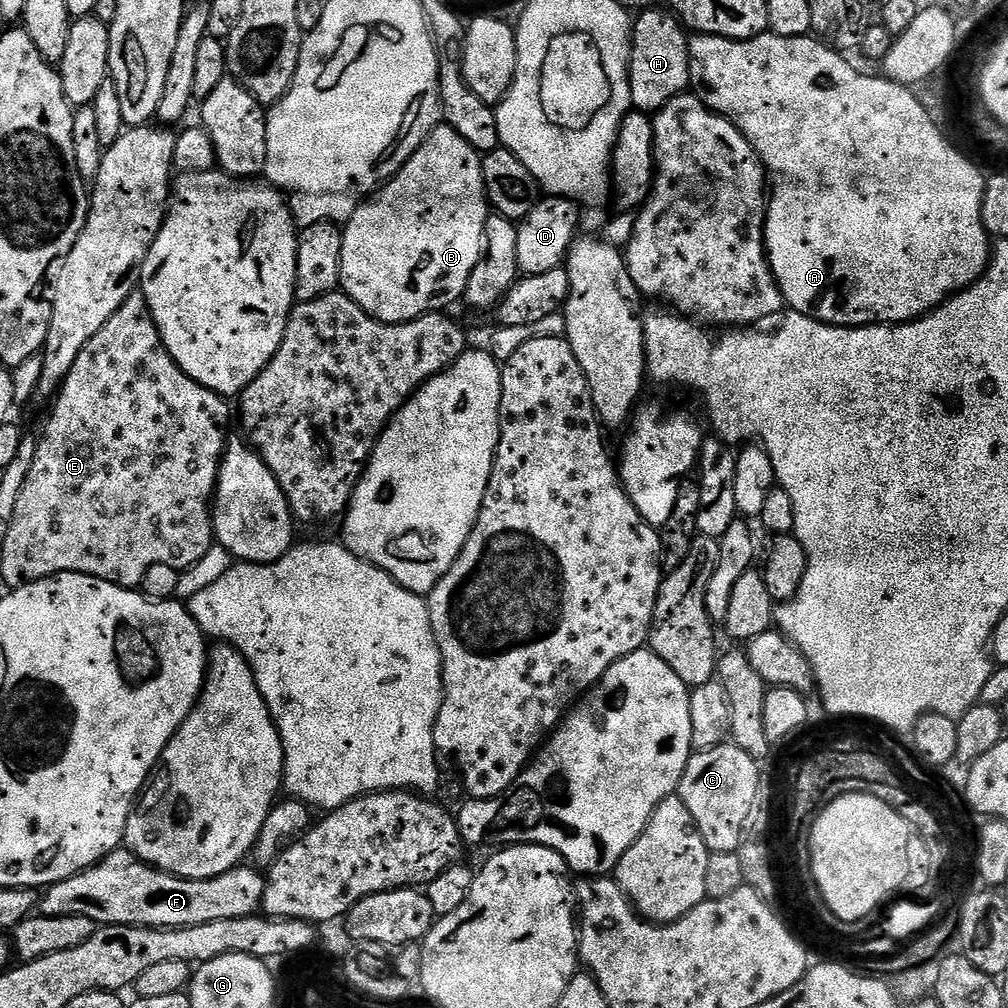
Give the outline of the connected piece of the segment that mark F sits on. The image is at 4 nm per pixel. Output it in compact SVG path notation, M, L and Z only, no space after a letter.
M121 846L108 856L103 856L93 868L74 874L57 884L49 884L43 889L38 900L41 916L81 916L90 918L98 926L125 924L126 926L146 926L147 928L181 928L182 926L202 926L202 922L218 922L221 918L246 918L257 915L264 903L265 873L259 867L237 866L205 880L191 880L153 868L145 860L139 860L127 847Z

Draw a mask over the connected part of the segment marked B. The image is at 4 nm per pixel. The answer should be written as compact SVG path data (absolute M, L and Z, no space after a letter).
M441 123L429 134L426 142L422 142L422 146L418 146L418 150L414 150L412 157L396 171L395 176L391 176L385 184L380 185L371 195L361 200L354 210L354 214L342 228L344 241L342 242L340 288L344 295L350 297L358 306L362 306L362 310L366 310L366 314L387 324L404 324L407 320L417 320L419 316L425 316L428 312L448 310L455 300L459 301L466 290L466 282L470 282L470 274L474 274L474 266L478 266L480 257L484 255L484 231L490 215L490 205L488 195L484 193L481 159L481 153L466 142L458 131L452 129L448 124Z

